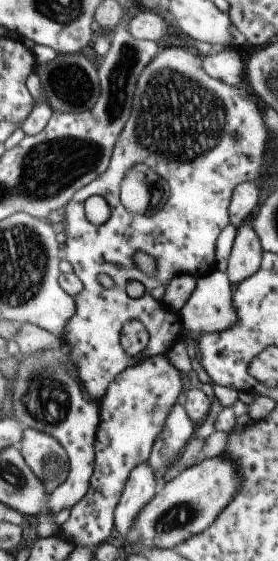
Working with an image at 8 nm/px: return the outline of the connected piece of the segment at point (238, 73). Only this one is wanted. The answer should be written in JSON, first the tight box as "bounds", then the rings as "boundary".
{"bounds":[201,46,247,87],"boundary":[[[234,46],[218,53],[201,56],[201,67],[205,75],[236,87],[244,79],[244,60],[247,52]]]}

